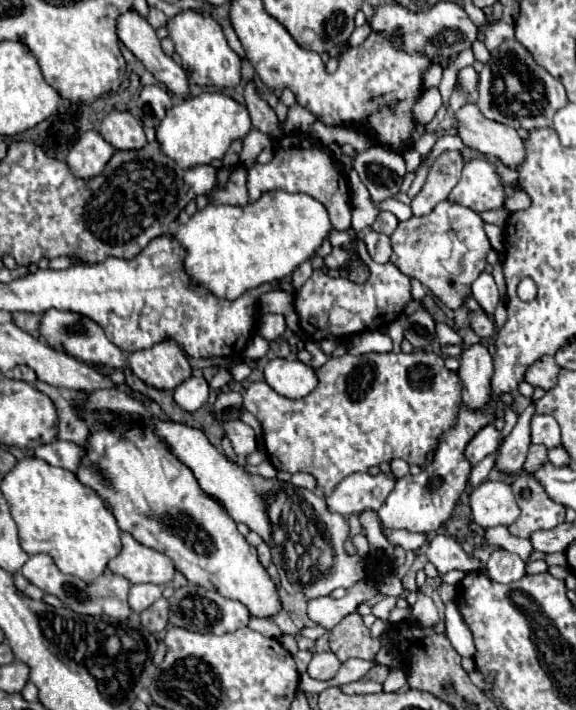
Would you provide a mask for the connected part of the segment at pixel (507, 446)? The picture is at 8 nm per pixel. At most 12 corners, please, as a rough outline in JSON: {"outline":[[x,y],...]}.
{"outline":[[536,404],[518,416],[502,440],[496,470],[508,476],[522,472],[528,452],[530,416]]}

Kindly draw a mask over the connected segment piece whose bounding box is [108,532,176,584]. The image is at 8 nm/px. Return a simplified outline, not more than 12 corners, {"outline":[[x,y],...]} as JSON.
{"outline":[[122,532],[108,568],[132,584],[166,584],[176,572],[166,554]]}

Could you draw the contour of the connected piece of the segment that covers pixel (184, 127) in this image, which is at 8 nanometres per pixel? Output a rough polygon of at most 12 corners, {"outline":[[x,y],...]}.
{"outline":[[222,92],[176,102],[156,130],[182,168],[220,160],[250,114]]}

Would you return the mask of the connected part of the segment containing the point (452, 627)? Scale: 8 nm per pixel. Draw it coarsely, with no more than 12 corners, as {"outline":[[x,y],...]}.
{"outline":[[454,602],[446,604],[446,634],[464,658],[476,658],[472,632]]}

